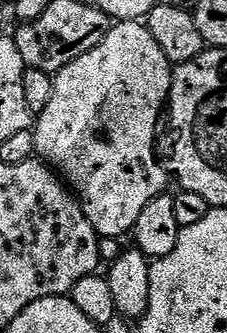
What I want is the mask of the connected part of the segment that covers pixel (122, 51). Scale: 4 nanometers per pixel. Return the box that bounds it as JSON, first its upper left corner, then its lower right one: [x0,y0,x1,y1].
[34,21,173,240]

